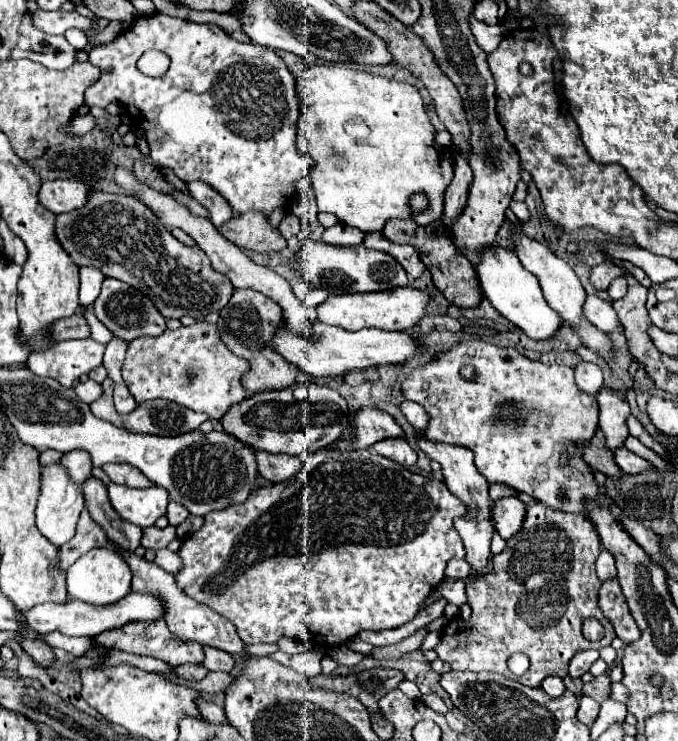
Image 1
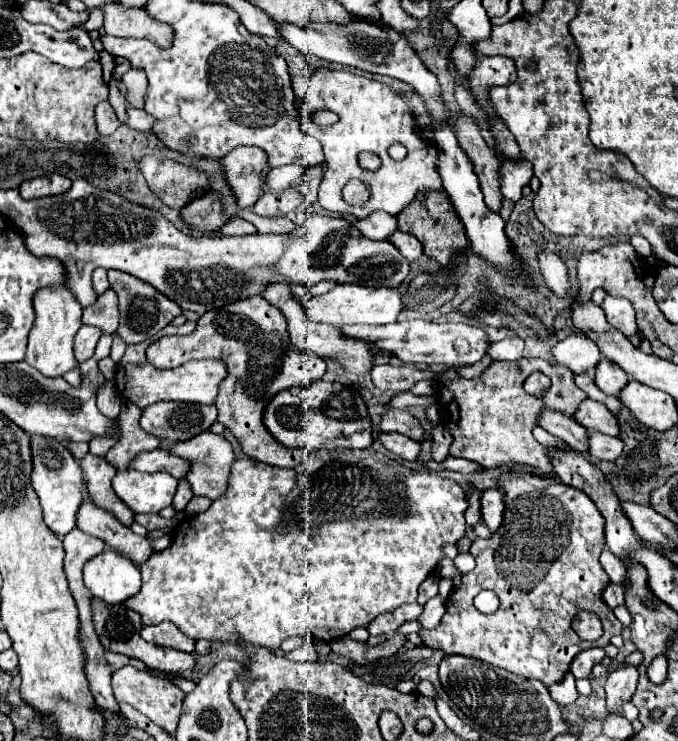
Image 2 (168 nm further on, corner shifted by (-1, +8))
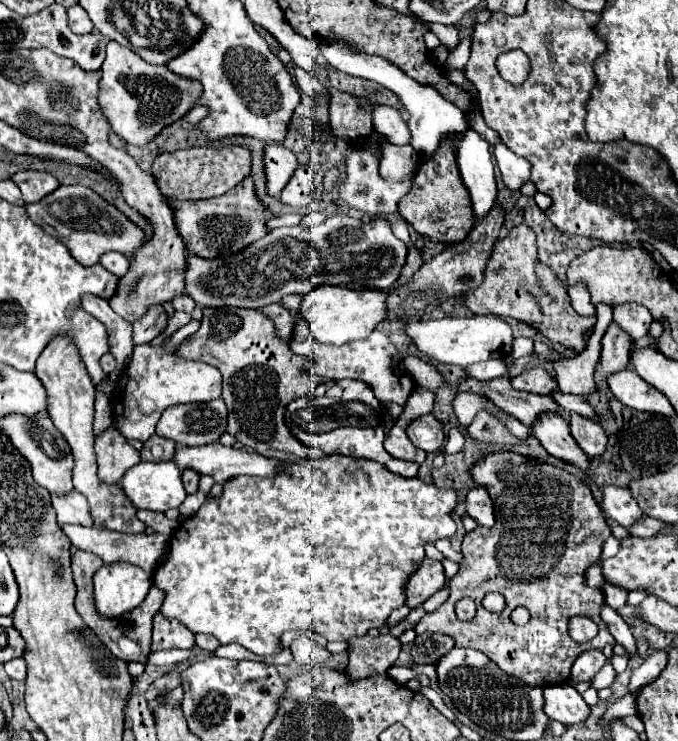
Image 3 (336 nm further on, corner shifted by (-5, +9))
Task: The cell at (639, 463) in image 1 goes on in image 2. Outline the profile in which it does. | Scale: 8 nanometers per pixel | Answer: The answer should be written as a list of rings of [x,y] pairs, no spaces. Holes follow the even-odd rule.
[[[598,431],[588,433],[588,455],[596,459],[614,461],[622,453],[622,441],[618,437],[610,437]]]

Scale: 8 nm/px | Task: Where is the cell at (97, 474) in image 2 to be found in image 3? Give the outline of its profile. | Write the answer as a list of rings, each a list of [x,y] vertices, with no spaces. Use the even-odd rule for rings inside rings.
[[[112,428],[96,438],[94,450],[98,458],[98,478],[106,484],[118,484],[122,474],[140,462],[140,452],[134,450],[126,438]]]

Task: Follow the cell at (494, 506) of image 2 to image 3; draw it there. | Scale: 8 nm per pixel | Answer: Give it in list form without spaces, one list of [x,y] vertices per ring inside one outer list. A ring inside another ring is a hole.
[[[474,488],[466,496],[466,512],[480,526],[494,526],[494,506],[486,488]]]

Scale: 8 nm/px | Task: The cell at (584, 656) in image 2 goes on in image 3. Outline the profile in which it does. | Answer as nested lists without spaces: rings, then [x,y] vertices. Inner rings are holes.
[[[586,650],[578,656],[578,660],[572,666],[572,674],[570,674],[570,682],[576,686],[578,682],[584,680],[592,680],[600,668],[608,662],[608,658],[604,656],[602,650]]]

